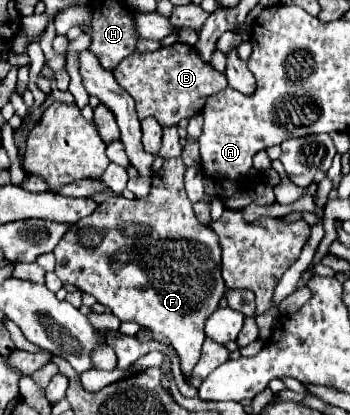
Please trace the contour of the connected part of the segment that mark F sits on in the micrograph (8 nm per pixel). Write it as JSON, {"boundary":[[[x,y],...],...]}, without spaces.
{"boundary":[[[182,158],[164,160],[160,172],[152,176],[150,206],[146,200],[134,198],[134,206],[122,206],[122,216],[92,214],[86,218],[86,222],[82,222],[82,232],[66,232],[66,236],[62,236],[54,248],[54,256],[56,276],[64,284],[72,284],[80,292],[94,296],[122,322],[136,322],[148,330],[156,330],[168,336],[172,348],[178,352],[182,376],[190,378],[206,338],[202,324],[206,322],[206,316],[210,316],[210,312],[214,312],[218,306],[226,286],[220,276],[222,248],[218,236],[210,226],[204,226],[196,220],[192,204],[184,192],[184,172],[186,166]]]}

